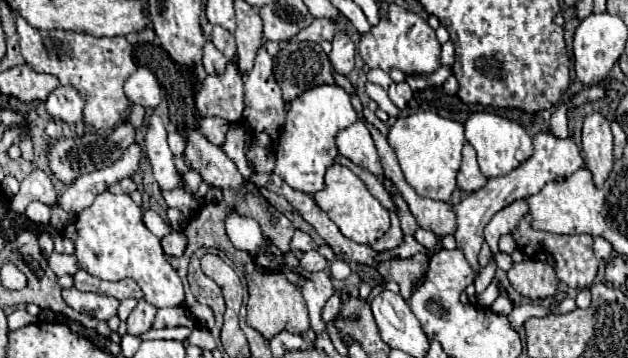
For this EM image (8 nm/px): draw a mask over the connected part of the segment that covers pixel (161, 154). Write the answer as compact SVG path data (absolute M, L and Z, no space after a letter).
M152 115L148 121L148 133L146 133L146 153L152 165L152 173L156 183L160 185L162 191L168 189L184 189L184 181L182 175L176 171L174 165L174 155L168 149L166 143L166 129L164 123L158 115Z

